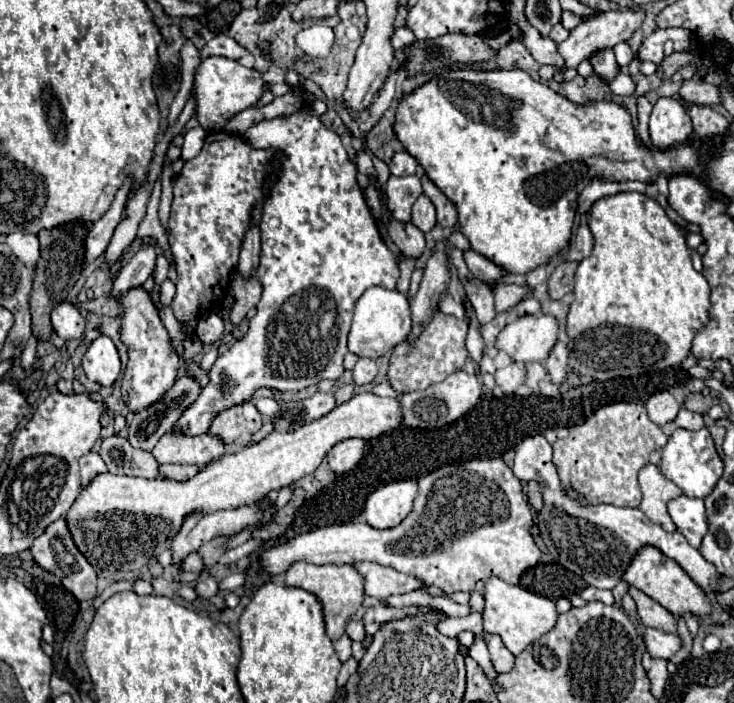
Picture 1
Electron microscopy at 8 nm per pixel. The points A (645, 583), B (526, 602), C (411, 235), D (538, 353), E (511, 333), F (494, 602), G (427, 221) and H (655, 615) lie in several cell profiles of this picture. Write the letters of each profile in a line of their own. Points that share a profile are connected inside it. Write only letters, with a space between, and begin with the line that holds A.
A
B F
C
D E
G
H

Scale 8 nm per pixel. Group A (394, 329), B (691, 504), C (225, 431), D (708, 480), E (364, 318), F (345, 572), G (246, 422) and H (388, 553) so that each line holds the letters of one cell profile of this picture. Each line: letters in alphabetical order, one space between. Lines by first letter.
A E
B
C G
D
F
H

